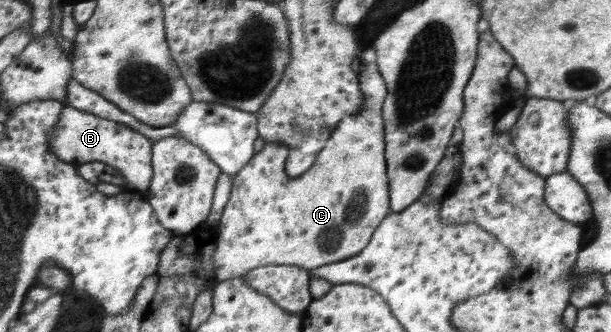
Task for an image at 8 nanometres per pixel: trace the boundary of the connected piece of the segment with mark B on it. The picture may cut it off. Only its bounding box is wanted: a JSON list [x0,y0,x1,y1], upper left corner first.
[50,106,154,192]

